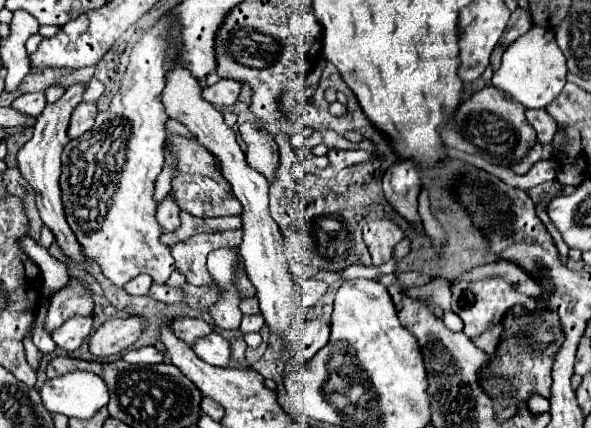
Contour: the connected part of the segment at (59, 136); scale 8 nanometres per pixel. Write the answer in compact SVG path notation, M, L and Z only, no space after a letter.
M74 83L74 85L70 85L66 89L66 93L56 103L46 105L46 109L38 115L38 121L36 121L32 139L18 151L18 167L20 167L20 173L32 185L32 189L36 191L36 205L38 205L40 219L54 233L56 243L60 245L62 253L66 257L70 257L72 261L80 263L80 265L86 263L86 257L84 257L82 247L78 245L74 233L70 231L70 227L68 227L68 223L64 219L64 207L62 207L62 201L60 201L60 185L58 185L58 179L60 179L60 155L62 155L64 145L70 141L70 137L68 137L70 115L82 103L84 89L86 89L86 83Z

